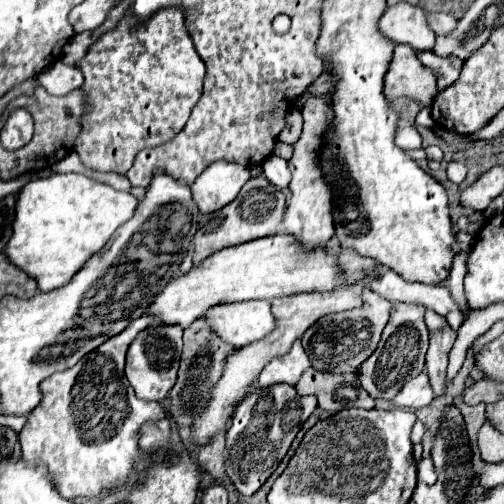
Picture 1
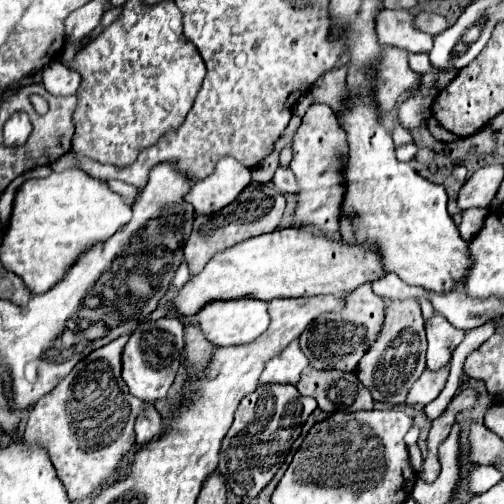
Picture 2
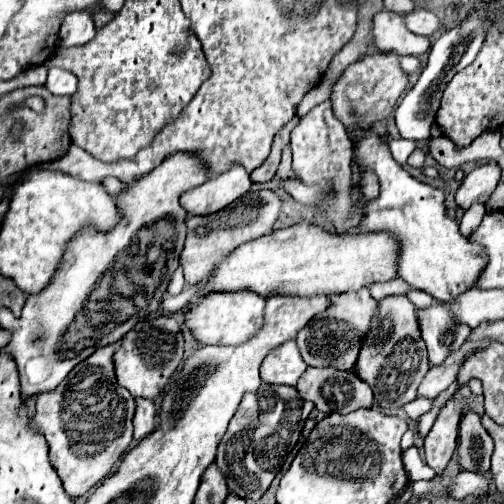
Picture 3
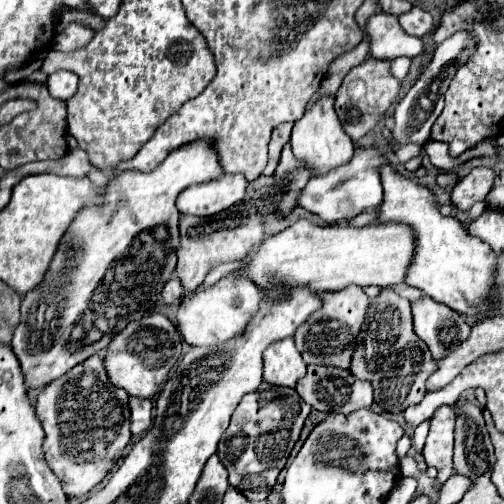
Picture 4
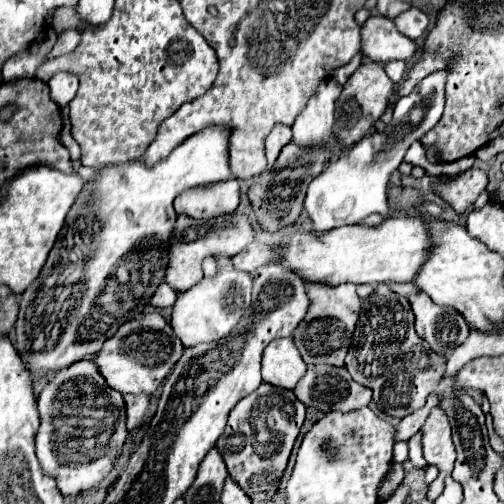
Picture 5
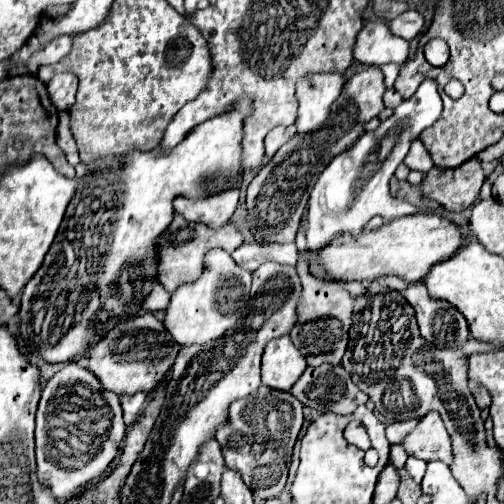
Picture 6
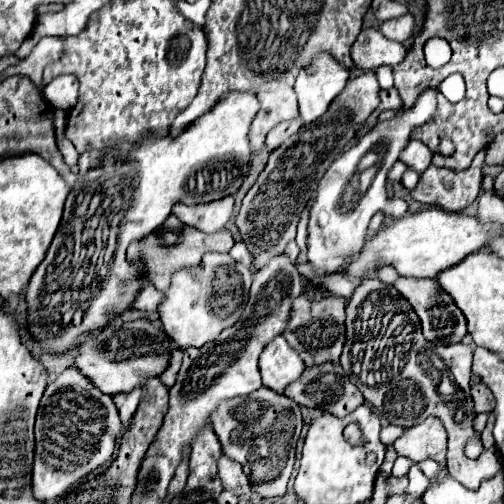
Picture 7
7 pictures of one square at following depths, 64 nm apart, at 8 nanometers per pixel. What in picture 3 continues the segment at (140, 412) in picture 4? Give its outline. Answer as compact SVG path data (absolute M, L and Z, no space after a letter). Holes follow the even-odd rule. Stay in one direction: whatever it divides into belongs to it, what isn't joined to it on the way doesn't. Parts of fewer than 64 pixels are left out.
M136 398L136 416L134 416L134 440L136 442L146 438L150 432L154 432L154 428L156 428L154 416L156 416L154 402Z

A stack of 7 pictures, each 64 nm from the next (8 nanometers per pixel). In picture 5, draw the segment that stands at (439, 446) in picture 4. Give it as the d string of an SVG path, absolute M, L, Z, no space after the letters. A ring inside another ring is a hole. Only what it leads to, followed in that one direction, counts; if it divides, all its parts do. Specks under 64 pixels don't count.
M440 408L430 410L424 426L420 428L420 434L422 434L420 442L422 442L422 452L424 452L426 462L438 466L438 470L440 470L440 478L436 482L432 482L430 490L426 492L428 500L436 500L436 496L442 492L444 476L448 476L452 472L452 466L456 460L450 424Z

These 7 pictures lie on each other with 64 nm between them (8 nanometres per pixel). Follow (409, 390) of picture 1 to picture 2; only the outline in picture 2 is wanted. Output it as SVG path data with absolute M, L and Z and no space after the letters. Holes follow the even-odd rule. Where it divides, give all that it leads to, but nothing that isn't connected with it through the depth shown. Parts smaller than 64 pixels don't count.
M446 364L444 368L440 368L436 372L426 370L416 380L416 384L410 388L410 394L408 394L406 404L412 406L412 404L428 404L428 402L432 402L444 390L446 380L448 380L448 374L450 374L450 364Z

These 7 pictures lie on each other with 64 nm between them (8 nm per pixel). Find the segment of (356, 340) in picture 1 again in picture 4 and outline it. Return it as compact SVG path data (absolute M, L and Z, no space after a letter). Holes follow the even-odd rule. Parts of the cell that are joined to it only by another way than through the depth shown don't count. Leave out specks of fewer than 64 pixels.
M348 286L336 292L322 292L322 294L318 292L316 296L322 300L322 306L320 310L312 312L312 316L308 316L308 320L296 330L294 334L296 348L300 350L306 364L348 368L350 356L354 352L354 338L362 328L362 322L370 306L370 298L364 296L360 286Z

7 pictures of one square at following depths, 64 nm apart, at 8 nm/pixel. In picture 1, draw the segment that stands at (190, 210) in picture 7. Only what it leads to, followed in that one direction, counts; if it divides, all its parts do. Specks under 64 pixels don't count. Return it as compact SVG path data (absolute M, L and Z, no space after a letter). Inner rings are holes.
M214 162L210 164L192 184L192 198L202 214L218 212L230 204L240 188L250 180L250 168L236 162Z

